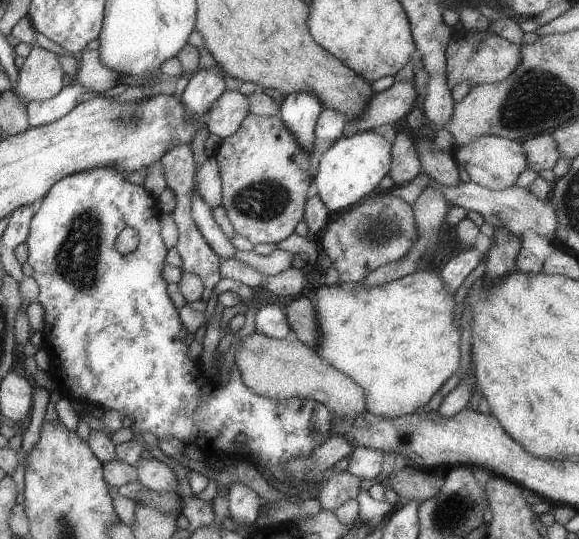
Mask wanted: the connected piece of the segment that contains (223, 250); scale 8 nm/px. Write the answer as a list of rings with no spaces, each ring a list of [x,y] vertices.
[[[191,191],[191,199],[193,199],[193,219],[196,221],[197,227],[200,228],[201,235],[204,235],[220,258],[231,259],[237,253],[237,249],[232,240],[225,235],[223,227],[213,217],[212,207],[205,203],[197,191]]]

